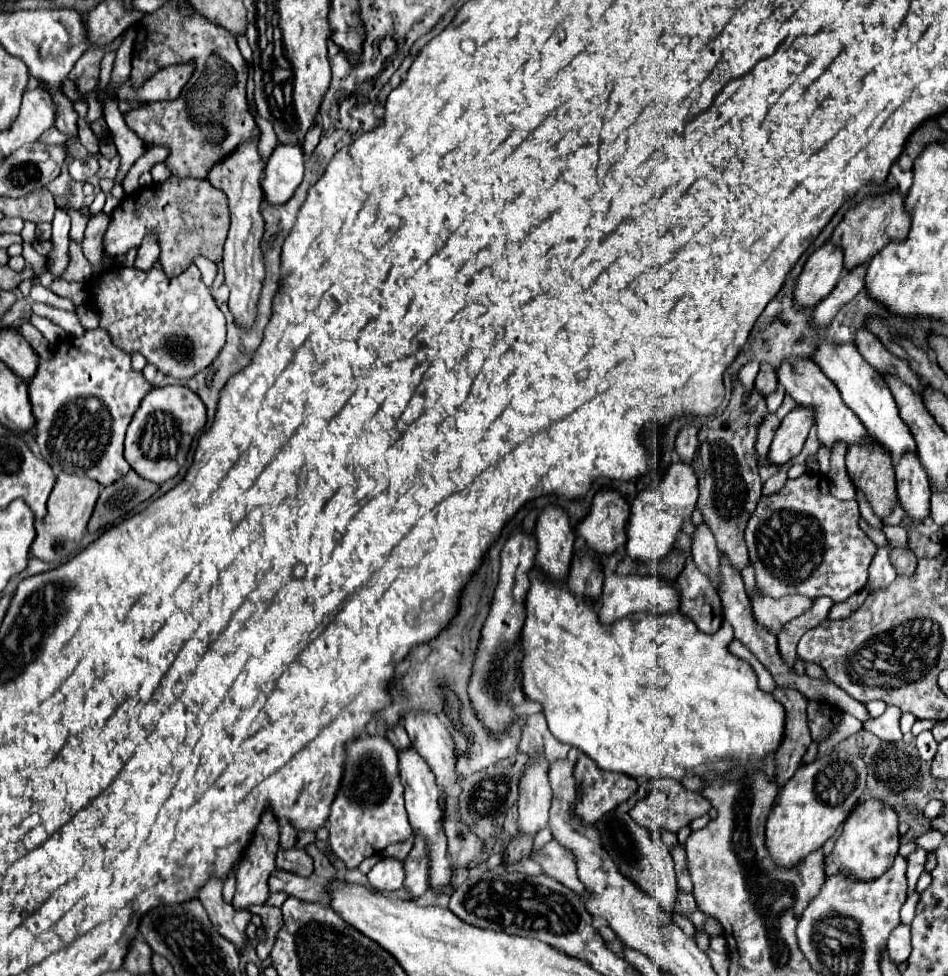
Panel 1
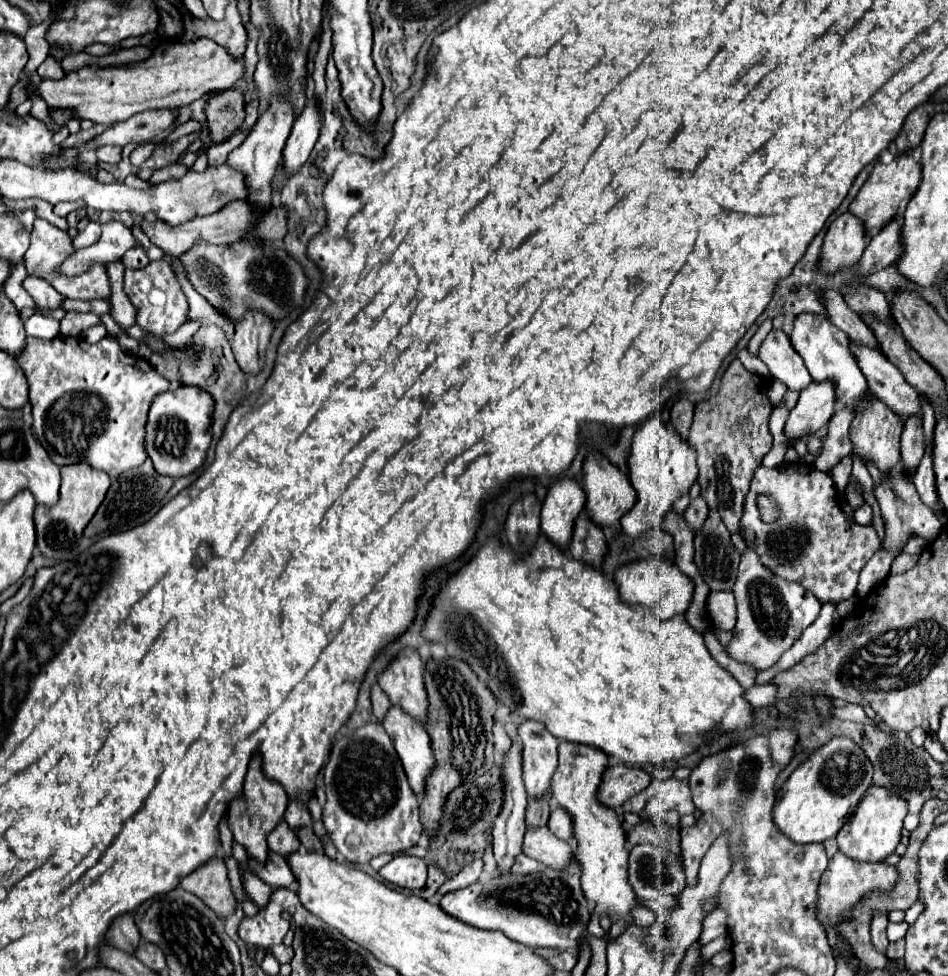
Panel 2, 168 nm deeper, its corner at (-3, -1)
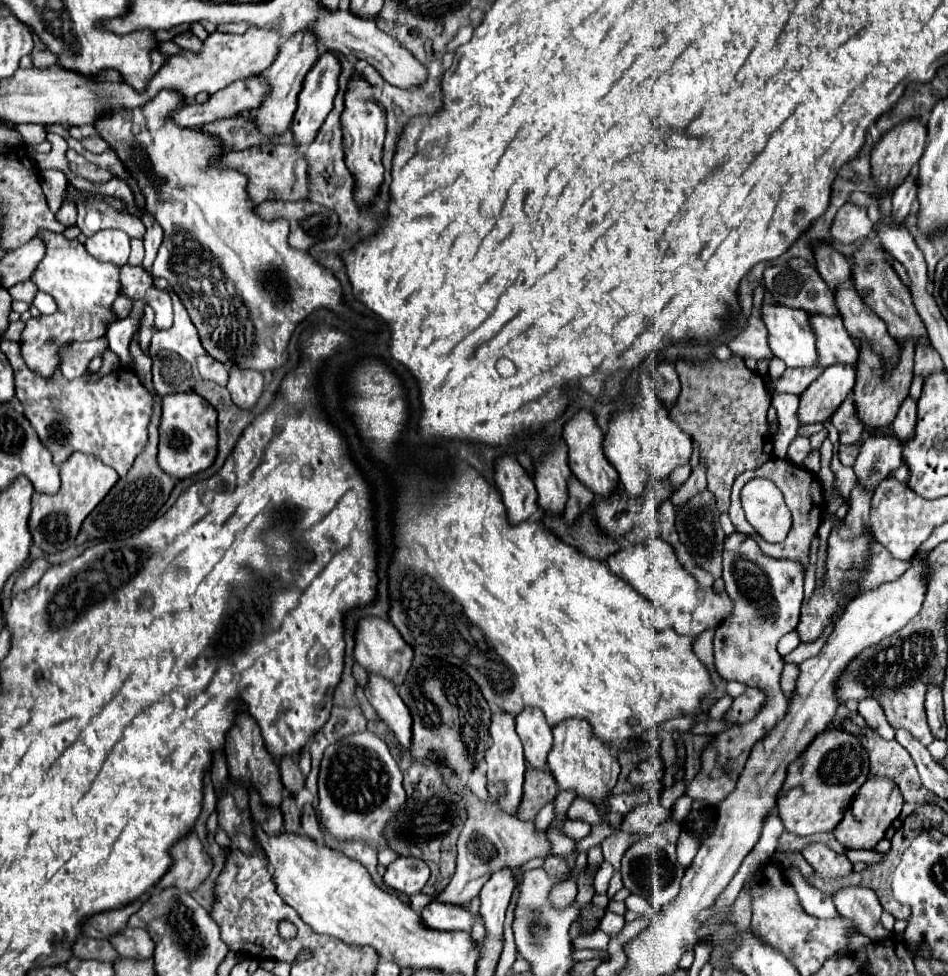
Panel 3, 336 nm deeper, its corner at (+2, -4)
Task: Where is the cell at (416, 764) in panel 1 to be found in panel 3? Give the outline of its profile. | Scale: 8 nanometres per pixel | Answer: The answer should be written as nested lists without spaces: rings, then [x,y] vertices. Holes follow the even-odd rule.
[[[368,673],[368,685],[364,687],[366,699],[372,703],[376,713],[380,715],[382,721],[394,731],[398,743],[402,747],[410,747],[412,743],[412,719],[408,715],[408,707],[400,699],[394,683],[382,675]]]

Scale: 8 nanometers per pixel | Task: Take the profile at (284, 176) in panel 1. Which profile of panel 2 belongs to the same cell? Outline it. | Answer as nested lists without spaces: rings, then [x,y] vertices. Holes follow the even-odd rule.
[[[309,100],[309,104],[305,104],[305,112],[301,112],[301,116],[293,122],[293,130],[283,148],[283,170],[287,174],[299,172],[309,160],[309,152],[313,150],[319,136],[319,126],[321,108]]]

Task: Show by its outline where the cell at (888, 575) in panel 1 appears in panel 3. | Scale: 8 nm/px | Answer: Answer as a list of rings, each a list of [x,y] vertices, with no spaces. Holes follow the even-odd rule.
[[[872,431],[860,445],[860,453],[854,463],[856,477],[868,487],[876,489],[880,481],[902,465],[902,443],[892,431]]]

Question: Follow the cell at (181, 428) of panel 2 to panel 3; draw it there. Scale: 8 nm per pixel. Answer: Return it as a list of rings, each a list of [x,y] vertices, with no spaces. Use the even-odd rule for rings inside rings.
[[[176,393],[162,399],[162,425],[160,425],[160,467],[176,477],[186,479],[206,471],[218,455],[216,409],[198,393]]]

